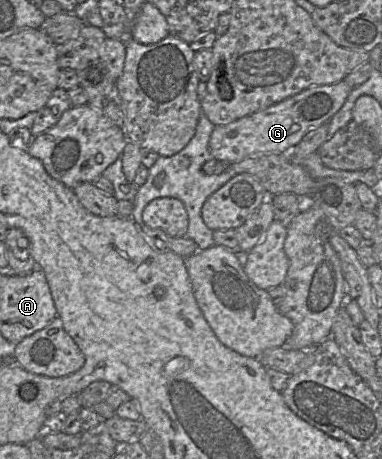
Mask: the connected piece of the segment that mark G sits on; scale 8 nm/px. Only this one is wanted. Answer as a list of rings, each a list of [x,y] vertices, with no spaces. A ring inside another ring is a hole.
[[[345,81],[307,88],[277,104],[226,125],[215,126],[209,141],[214,159],[233,164],[265,154],[288,154],[311,130],[328,123],[341,109],[352,87]]]

